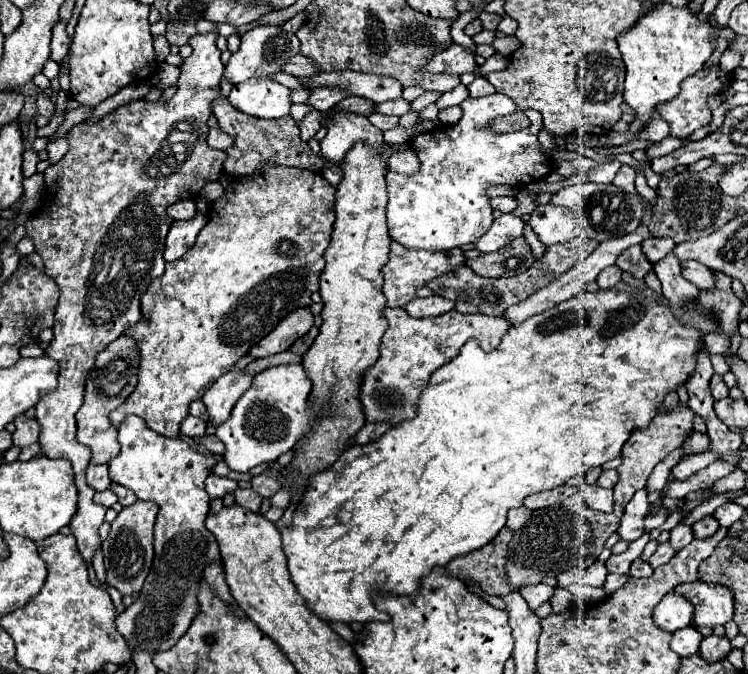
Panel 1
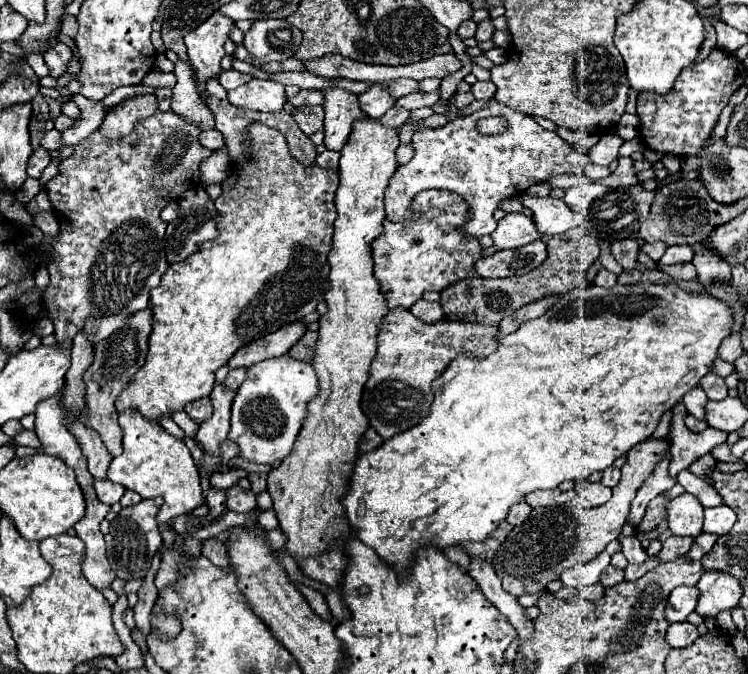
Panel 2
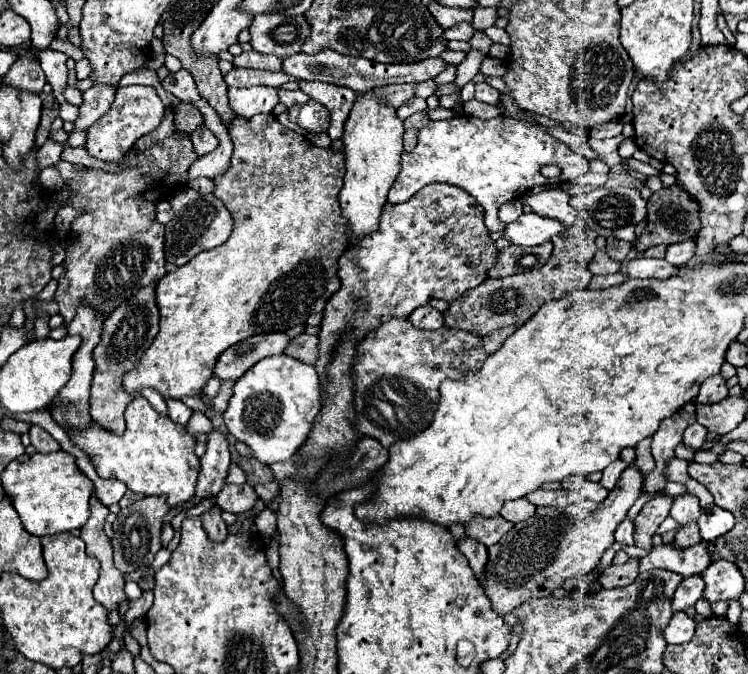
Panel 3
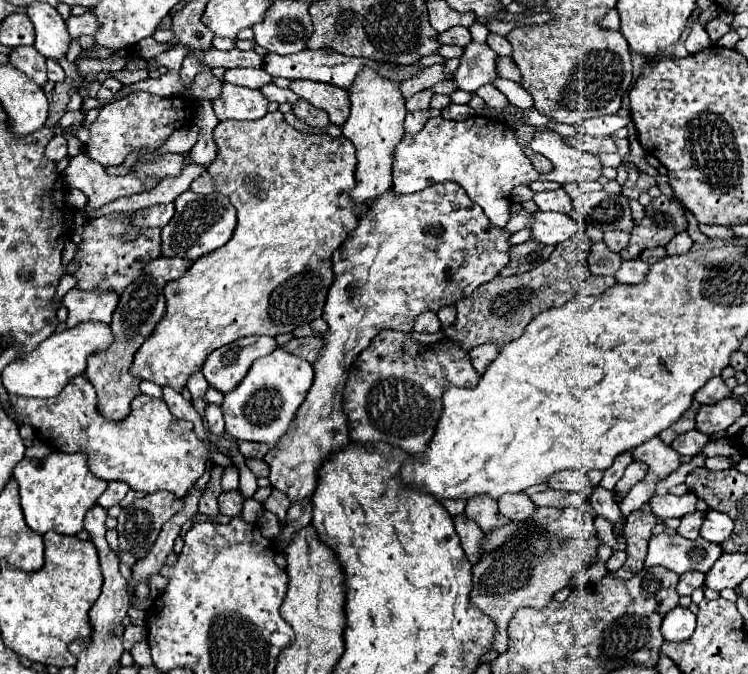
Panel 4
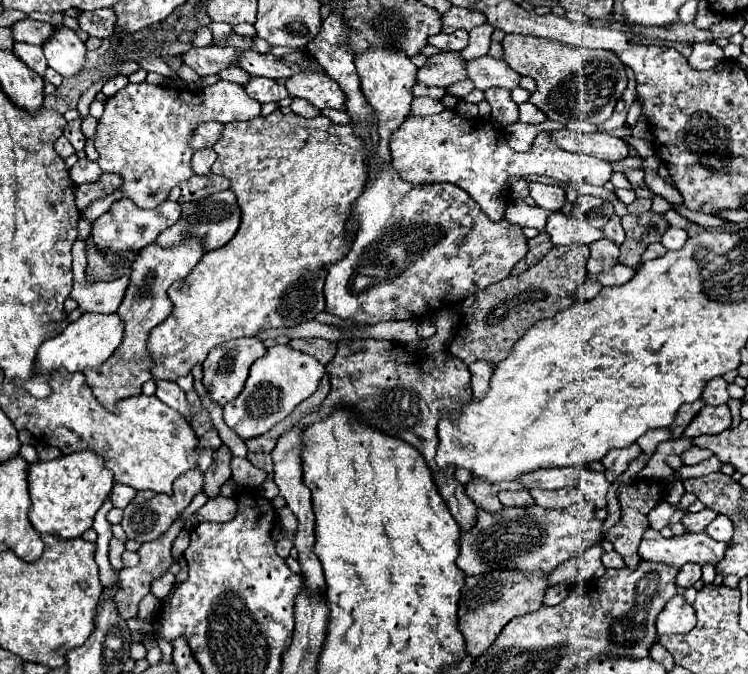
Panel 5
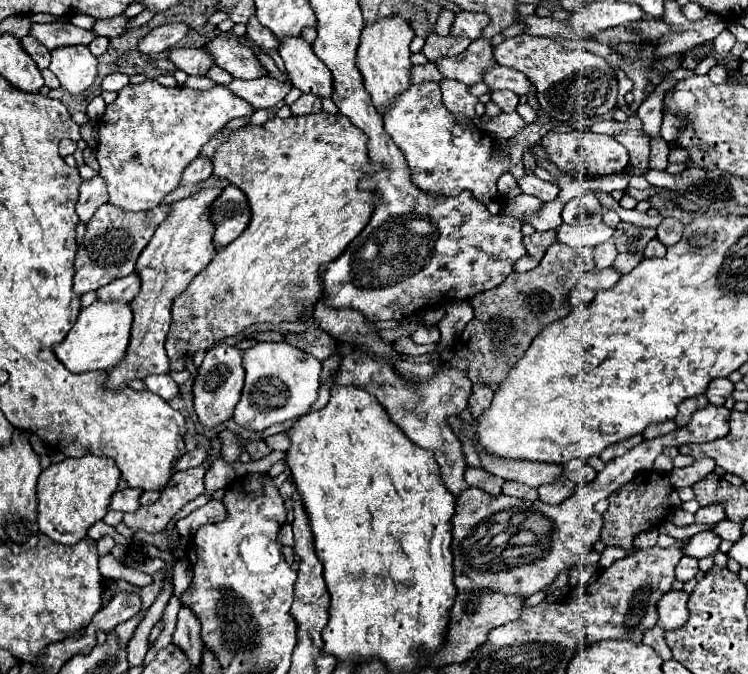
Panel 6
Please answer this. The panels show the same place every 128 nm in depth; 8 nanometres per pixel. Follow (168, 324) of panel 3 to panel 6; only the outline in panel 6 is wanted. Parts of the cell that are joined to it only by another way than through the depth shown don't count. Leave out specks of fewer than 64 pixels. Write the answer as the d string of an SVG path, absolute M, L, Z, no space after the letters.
M320 110L316 114L310 114L308 118L304 118L304 116L290 116L286 120L272 118L272 120L268 120L262 126L244 126L244 128L236 130L230 136L230 140L224 142L216 150L216 154L212 158L212 164L214 164L214 174L216 176L222 176L222 178L230 180L234 186L240 186L240 190L248 196L248 202L250 202L250 208L252 208L252 220L250 220L248 228L242 232L242 236L238 236L232 244L228 244L226 248L222 248L214 256L214 260L174 300L174 304L172 304L172 326L170 326L170 332L166 336L166 352L168 352L170 364L172 364L172 370L184 370L186 368L184 366L184 356L186 354L194 354L196 350L208 350L214 342L218 342L222 338L228 338L228 336L236 336L242 330L246 330L248 326L252 326L252 324L260 324L260 322L274 322L274 324L278 324L278 322L284 322L284 320L286 322L296 322L296 320L300 320L302 314L312 314L314 302L320 300L320 296L324 292L320 266L336 260L336 256L340 256L340 252L344 252L344 248L350 244L350 240L368 224L368 220L372 216L372 210L376 206L376 194L370 192L370 190L360 190L358 188L358 182L362 178L374 174L374 172L380 172L380 166L378 164L370 164L368 150L366 150L366 134L360 132L340 112L338 114L328 114L328 112Z

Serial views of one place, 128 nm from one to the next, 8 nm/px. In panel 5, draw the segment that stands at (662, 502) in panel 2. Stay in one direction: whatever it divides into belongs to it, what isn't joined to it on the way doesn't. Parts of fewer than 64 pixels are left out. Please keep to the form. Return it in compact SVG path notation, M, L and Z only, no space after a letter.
M635 481L631 486L624 486L618 490L618 502L620 502L620 520L604 534L604 538L614 546L614 550L624 558L628 568L636 568L640 562L638 556L638 544L640 536L648 530L648 512L660 501L664 494L664 486L659 481Z

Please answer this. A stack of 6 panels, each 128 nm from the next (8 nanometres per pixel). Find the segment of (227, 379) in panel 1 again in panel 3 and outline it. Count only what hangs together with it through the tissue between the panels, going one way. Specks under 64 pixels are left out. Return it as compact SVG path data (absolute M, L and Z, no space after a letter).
M210 432L206 454L202 456L200 462L202 462L202 470L196 484L196 494L192 496L192 500L188 500L192 506L200 504L206 498L216 496L226 484L224 480L230 466L230 450L226 438L220 432Z

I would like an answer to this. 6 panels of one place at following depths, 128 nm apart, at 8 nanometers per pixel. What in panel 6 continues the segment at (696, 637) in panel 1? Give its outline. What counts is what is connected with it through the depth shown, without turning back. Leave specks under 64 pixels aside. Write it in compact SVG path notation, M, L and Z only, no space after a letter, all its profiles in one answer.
M668 590L658 600L658 624L666 630L676 630L688 620L688 594L684 590Z

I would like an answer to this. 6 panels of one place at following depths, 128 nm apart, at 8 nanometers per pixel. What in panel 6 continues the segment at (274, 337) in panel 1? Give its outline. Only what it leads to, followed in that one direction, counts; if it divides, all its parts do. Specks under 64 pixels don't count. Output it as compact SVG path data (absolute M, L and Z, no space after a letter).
M220 344L220 346L210 348L202 366L198 368L198 376L194 378L194 386L192 386L194 412L198 416L198 422L206 430L212 430L212 428L224 424L226 420L230 420L232 414L234 414L234 408L240 400L242 386L244 386L242 350L228 346L228 344Z

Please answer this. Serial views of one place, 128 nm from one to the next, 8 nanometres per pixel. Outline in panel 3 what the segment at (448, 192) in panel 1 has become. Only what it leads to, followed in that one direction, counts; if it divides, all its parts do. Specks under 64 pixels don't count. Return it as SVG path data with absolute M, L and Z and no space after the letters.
M456 116L452 120L430 122L418 132L418 144L412 152L402 152L402 168L396 182L390 188L388 202L406 202L420 188L434 182L448 182L460 186L486 210L486 226L490 232L502 232L506 228L498 218L498 208L504 202L522 198L524 192L538 184L552 184L552 180L540 174L540 166L554 164L562 168L562 174L554 178L554 184L576 180L590 170L588 158L576 154L570 146L546 134L540 126L532 126L508 116L480 120L474 116Z

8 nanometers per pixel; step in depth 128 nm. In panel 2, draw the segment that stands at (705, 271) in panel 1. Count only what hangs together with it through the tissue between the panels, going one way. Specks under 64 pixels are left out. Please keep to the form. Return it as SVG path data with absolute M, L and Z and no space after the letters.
M684 262L684 264L674 264L674 266L658 266L660 272L672 276L674 280L692 280L696 278L696 268L692 262Z

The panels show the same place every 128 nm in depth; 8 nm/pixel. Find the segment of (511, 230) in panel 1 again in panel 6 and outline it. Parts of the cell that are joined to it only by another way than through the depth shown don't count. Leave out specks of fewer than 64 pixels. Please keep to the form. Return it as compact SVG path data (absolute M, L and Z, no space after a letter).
M604 222L596 224L596 226L590 226L590 224L562 224L558 230L558 242L564 242L568 246L576 246L576 248L582 248L582 246L598 246L602 242L606 242L614 230L610 226L606 226Z

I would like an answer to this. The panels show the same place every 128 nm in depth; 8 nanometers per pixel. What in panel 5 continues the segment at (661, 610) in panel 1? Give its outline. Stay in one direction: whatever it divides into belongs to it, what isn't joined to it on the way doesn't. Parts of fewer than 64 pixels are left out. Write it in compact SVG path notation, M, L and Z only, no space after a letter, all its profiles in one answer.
M684 564L676 576L676 586L690 588L700 580L700 564Z

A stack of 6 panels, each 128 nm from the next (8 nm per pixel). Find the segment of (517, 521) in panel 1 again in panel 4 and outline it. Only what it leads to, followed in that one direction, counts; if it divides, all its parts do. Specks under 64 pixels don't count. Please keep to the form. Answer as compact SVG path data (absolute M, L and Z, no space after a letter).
M522 492L500 496L498 506L500 514L504 514L508 520L528 520L528 516L532 516L532 510L536 510L532 500Z

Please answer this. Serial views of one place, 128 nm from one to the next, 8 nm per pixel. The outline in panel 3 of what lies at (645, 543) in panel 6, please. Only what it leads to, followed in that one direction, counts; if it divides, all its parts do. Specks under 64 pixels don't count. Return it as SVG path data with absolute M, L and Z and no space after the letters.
M698 542L688 548L660 544L660 546L654 546L654 550L640 560L640 572L652 570L652 568L664 568L688 578L694 574L702 574L704 568L708 568L710 564L712 560L708 554L708 546L704 542Z

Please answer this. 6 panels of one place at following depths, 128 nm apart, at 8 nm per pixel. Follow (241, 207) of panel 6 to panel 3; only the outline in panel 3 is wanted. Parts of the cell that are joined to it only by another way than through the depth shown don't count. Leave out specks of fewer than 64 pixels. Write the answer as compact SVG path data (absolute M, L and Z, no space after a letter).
M182 188L170 198L170 206L176 214L176 218L166 224L166 236L164 236L164 252L166 252L166 262L170 266L184 266L196 254L212 250L230 238L232 216L224 206L224 202L218 200L216 196L200 194L192 188Z

